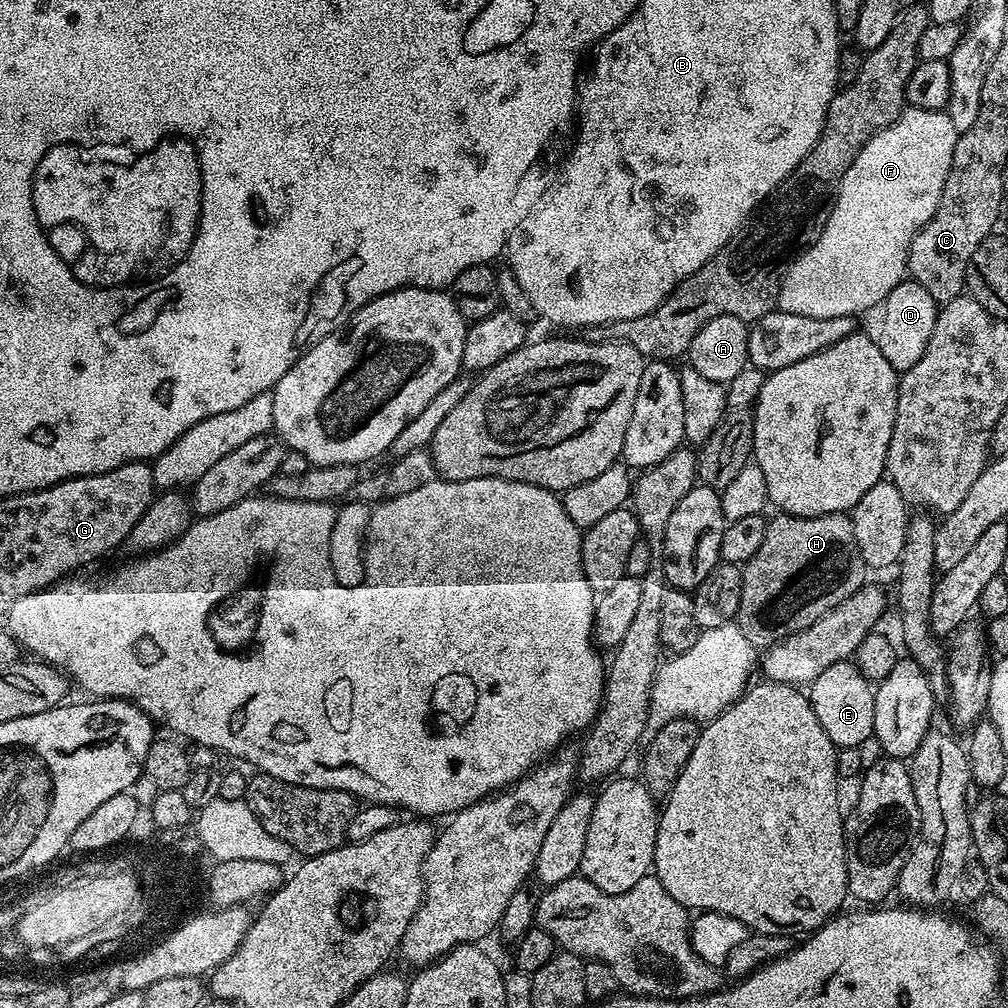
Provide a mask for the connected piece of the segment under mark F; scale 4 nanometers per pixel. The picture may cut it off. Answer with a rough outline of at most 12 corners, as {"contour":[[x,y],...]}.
{"contour":[[905,107],[850,162],[779,311],[856,318],[905,279],[957,135]]}

